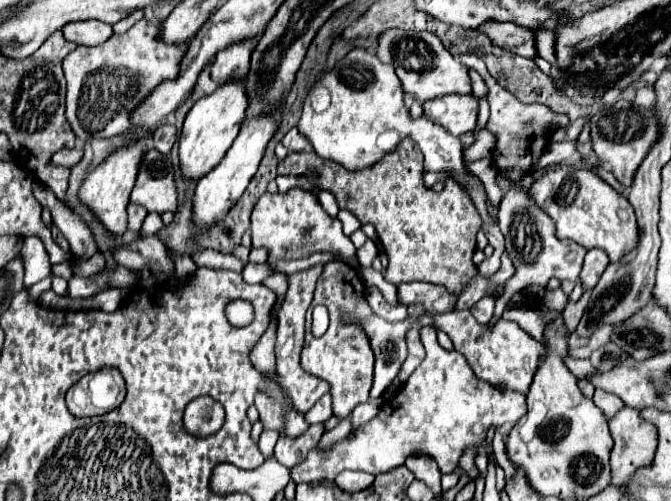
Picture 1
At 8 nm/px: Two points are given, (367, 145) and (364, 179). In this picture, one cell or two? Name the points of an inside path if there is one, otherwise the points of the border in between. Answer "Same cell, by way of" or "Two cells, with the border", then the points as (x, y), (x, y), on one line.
Two cells, with the border (327, 159), (337, 162), (337, 164), (353, 172), (364, 170), (379, 163), (384, 158), (384, 155), (395, 150), (397, 144), (406, 139)

